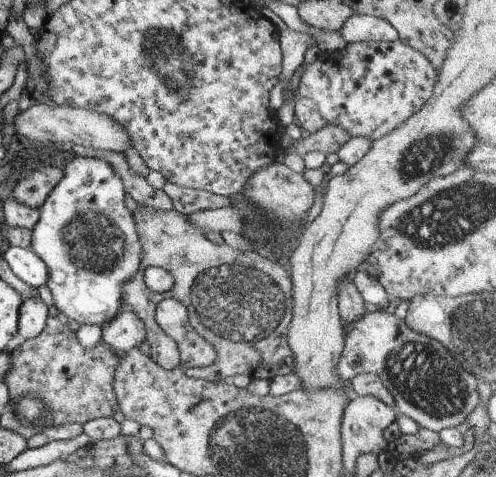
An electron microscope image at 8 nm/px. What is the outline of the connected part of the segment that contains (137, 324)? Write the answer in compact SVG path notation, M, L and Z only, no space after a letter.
M125 306L110 322L103 325L101 330L101 342L118 355L125 355L146 339L146 331L141 320Z

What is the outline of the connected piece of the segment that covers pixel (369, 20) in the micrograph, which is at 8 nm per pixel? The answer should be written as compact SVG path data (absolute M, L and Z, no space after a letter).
M352 15L344 25L339 28L339 33L347 43L358 41L390 41L398 40L398 35L391 24L383 18L372 15Z

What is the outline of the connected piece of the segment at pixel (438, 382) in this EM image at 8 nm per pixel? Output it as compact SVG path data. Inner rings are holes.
M368 308L360 320L343 327L343 332L344 348L334 374L345 382L349 382L360 373L375 374L391 394L395 410L403 415L407 414L419 428L436 433L447 427L458 428L477 406L479 379L470 372L473 364L464 355L455 356L449 353L438 341L413 332L404 324L403 319L397 318L394 314L387 314L383 309Z

